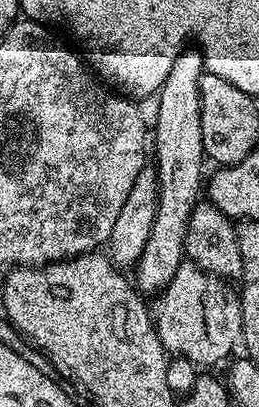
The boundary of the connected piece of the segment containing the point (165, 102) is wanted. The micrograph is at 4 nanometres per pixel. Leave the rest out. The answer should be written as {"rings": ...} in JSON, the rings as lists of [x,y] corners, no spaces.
{"rings":[[[187,48],[176,56],[172,64],[172,72],[168,72],[168,80],[159,88],[160,116],[152,127],[152,162],[158,171],[158,211],[152,224],[152,232],[148,232],[148,244],[144,244],[144,252],[138,257],[136,271],[136,286],[143,295],[157,295],[165,290],[166,285],[176,276],[176,268],[184,261],[186,244],[186,229],[190,226],[190,217],[194,205],[200,200],[204,190],[204,174],[202,178],[202,162],[204,163],[204,140],[200,132],[200,80],[204,73],[202,51],[197,48]]]}

